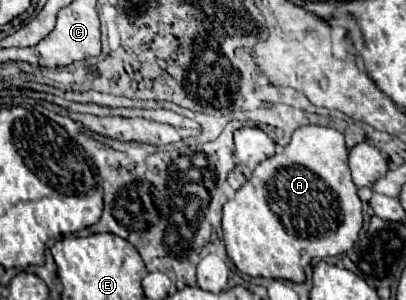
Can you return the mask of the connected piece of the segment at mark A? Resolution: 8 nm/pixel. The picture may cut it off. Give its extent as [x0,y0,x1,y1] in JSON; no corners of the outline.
[222,126,362,282]

